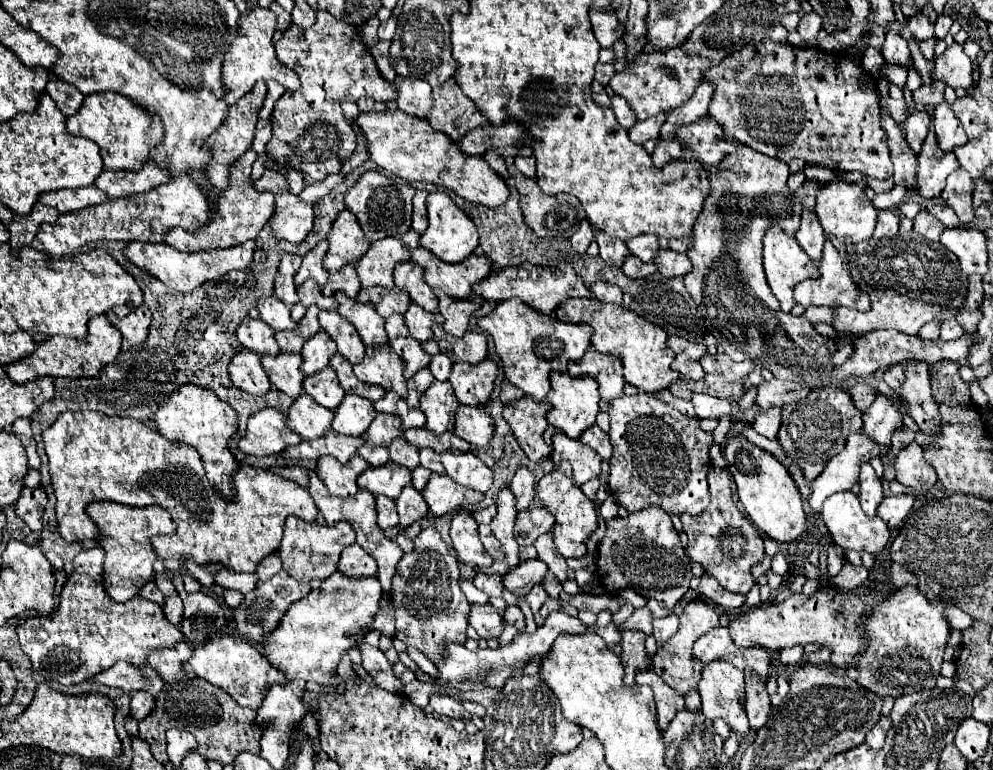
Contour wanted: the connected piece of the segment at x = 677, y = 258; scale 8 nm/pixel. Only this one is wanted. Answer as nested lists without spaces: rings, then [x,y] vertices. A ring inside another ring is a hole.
[[[659,248],[655,254],[655,264],[663,276],[685,276],[693,268],[685,254],[673,252],[671,248]]]

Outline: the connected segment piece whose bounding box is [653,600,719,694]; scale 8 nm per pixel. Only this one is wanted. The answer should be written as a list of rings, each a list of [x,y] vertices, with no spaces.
[[[691,600],[687,606],[685,606],[685,612],[681,614],[679,618],[679,630],[677,634],[667,640],[655,654],[653,658],[653,672],[657,676],[663,678],[663,682],[667,686],[671,686],[673,690],[677,690],[679,694],[687,694],[687,690],[695,688],[695,682],[699,682],[699,670],[703,670],[703,666],[699,666],[699,662],[691,662],[691,650],[693,650],[693,644],[699,636],[707,634],[711,628],[719,626],[719,614],[717,610],[711,606],[711,604],[705,604],[701,600]]]

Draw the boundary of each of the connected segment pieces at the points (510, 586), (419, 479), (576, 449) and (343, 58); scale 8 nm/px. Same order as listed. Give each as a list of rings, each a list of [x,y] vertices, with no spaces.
[[[525,560],[503,576],[503,586],[515,596],[527,596],[535,584],[541,584],[547,566],[541,560]]]
[[[417,466],[417,468],[411,472],[411,476],[413,476],[411,486],[421,492],[421,490],[425,488],[425,484],[427,484],[427,478],[431,476],[431,470],[427,470],[427,468],[423,468],[423,466]]]
[[[557,432],[553,436],[553,452],[569,460],[573,466],[573,482],[577,486],[585,484],[591,478],[597,478],[601,472],[601,458],[591,448],[583,446],[579,440],[567,438],[567,434]]]
[[[317,12],[317,22],[311,28],[291,24],[279,42],[275,42],[281,64],[295,70],[301,80],[301,90],[283,94],[271,114],[273,138],[265,152],[287,168],[303,172],[305,186],[321,182],[327,174],[341,170],[341,160],[353,154],[357,142],[351,124],[345,120],[341,104],[369,96],[376,102],[393,100],[393,88],[379,78],[379,70],[369,54],[369,48],[359,40],[353,26],[327,12]]]

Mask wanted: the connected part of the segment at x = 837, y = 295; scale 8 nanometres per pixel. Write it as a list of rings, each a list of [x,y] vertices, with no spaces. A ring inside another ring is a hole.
[[[825,242],[823,258],[819,260],[821,276],[817,280],[805,280],[795,288],[795,302],[809,306],[845,306],[859,312],[869,310],[867,294],[859,294],[859,288],[853,284],[837,248],[831,242]]]

